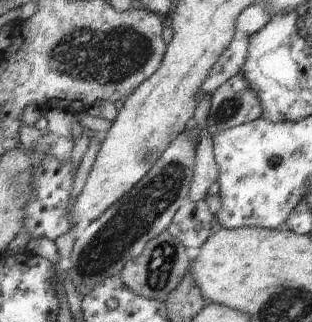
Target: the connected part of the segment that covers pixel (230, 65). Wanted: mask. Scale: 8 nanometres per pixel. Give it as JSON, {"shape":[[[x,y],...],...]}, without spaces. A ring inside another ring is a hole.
{"shape":[[[248,39],[233,40],[211,68],[201,90],[205,93],[217,91],[223,82],[240,72],[248,54]]]}

